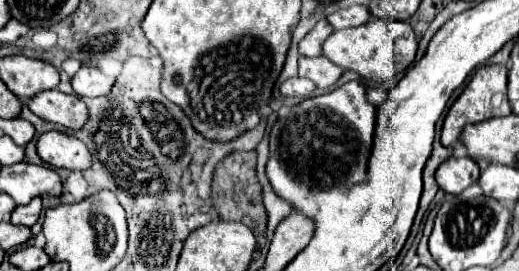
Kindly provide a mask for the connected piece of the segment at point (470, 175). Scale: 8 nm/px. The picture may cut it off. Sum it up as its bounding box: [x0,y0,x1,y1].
[436,156,480,194]

